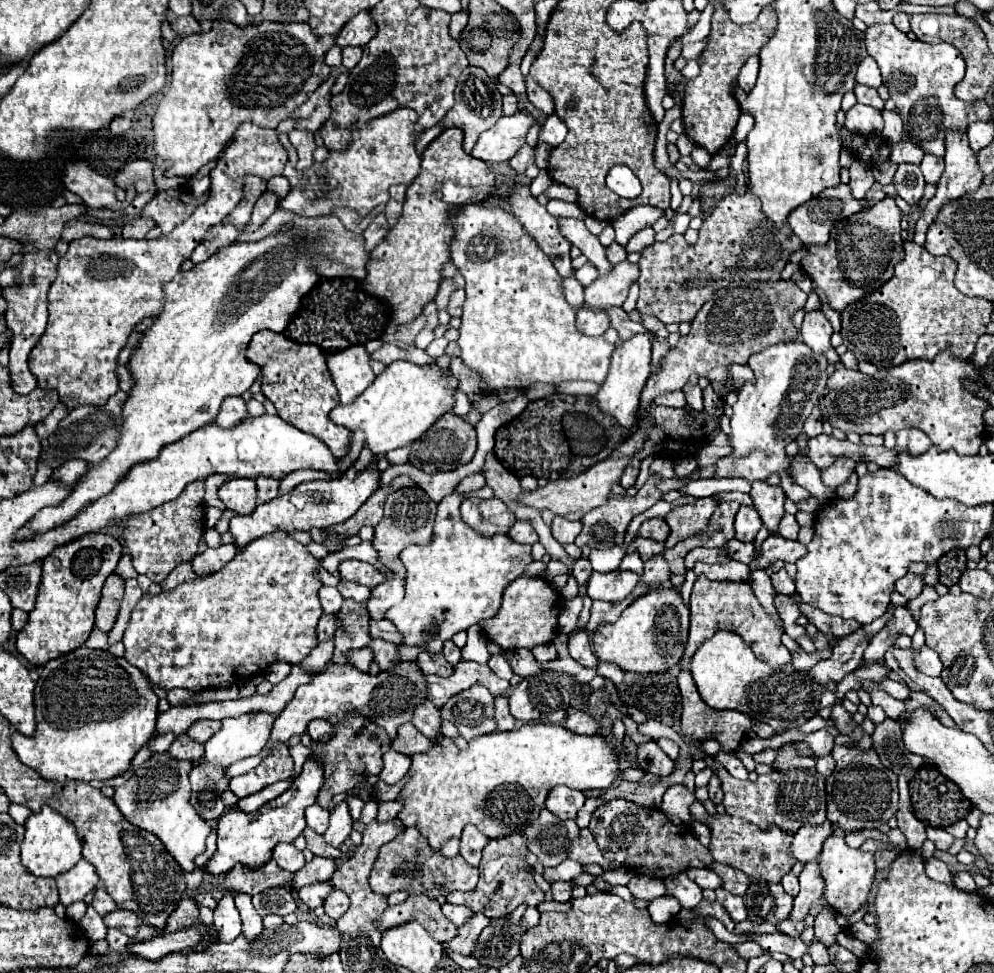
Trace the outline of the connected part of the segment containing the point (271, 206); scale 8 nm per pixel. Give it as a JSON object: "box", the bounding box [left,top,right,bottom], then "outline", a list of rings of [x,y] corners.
{"box":[245,192,277,232],"outline":[[[263,192],[259,200],[255,202],[255,208],[253,208],[249,224],[245,226],[245,232],[255,232],[275,212],[275,208],[277,208],[277,196],[271,192]]]}

